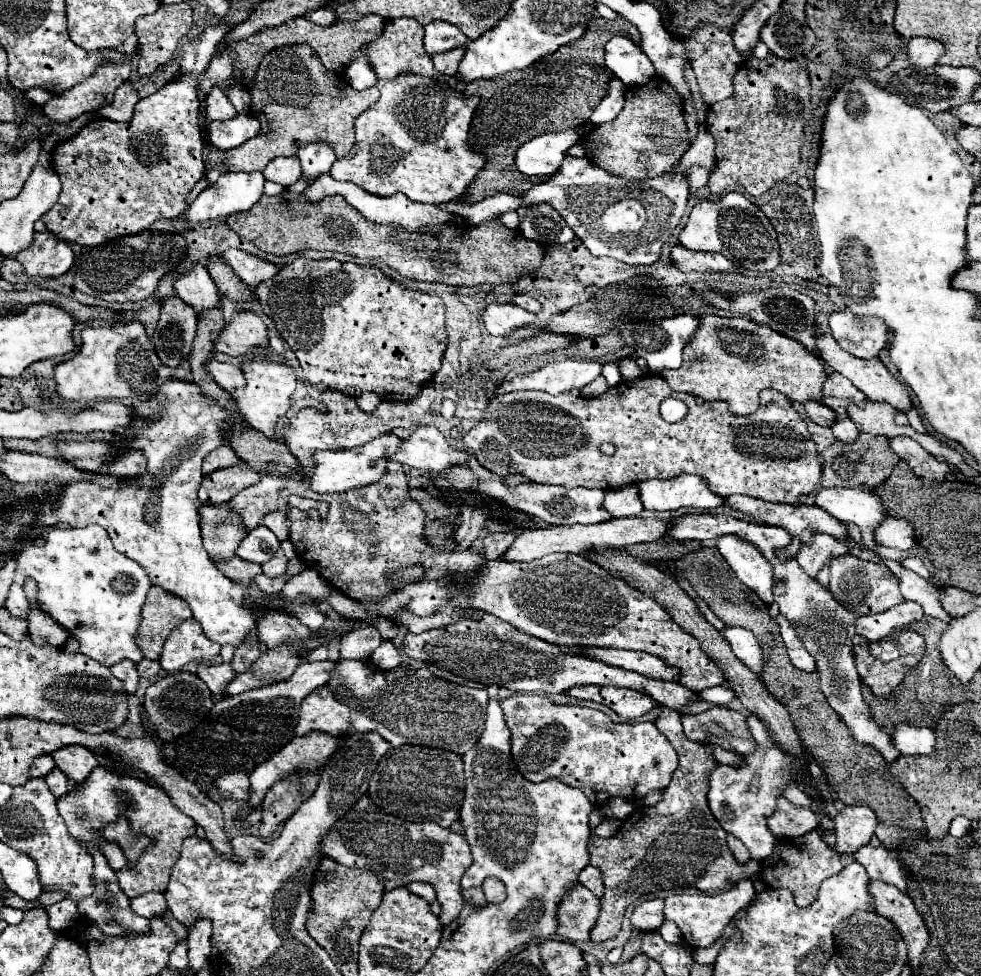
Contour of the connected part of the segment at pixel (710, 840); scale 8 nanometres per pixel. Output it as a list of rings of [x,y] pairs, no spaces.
[[[663,707],[663,713],[655,721],[655,725],[675,747],[679,765],[659,803],[651,807],[641,807],[631,813],[613,837],[589,837],[589,863],[594,863],[605,879],[601,915],[591,931],[593,943],[603,943],[607,939],[617,937],[617,933],[621,931],[625,909],[631,903],[641,901],[643,891],[663,891],[681,887],[721,891],[731,889],[739,879],[747,879],[753,877],[753,873],[759,873],[759,865],[755,861],[739,865],[733,859],[725,841],[725,831],[709,811],[709,773],[719,765],[717,761],[713,761],[711,749],[701,743],[689,741],[683,735],[679,713],[669,707]]]

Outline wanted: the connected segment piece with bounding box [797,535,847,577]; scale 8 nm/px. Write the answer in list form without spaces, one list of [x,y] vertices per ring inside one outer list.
[[[817,535],[817,537],[813,537],[813,541],[809,541],[809,545],[799,547],[797,561],[811,577],[817,577],[819,569],[825,563],[829,563],[833,557],[839,557],[845,553],[847,553],[847,547],[843,543],[839,543],[837,539]]]

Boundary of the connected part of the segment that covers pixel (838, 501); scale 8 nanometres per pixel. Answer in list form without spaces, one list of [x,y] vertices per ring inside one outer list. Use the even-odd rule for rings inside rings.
[[[833,487],[833,489],[817,489],[815,505],[825,509],[829,515],[839,521],[849,521],[859,525],[863,544],[873,551],[873,529],[887,517],[881,499],[873,495],[873,489],[857,487]]]

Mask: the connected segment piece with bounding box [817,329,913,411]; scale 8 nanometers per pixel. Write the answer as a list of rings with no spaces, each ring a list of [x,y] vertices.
[[[817,329],[817,351],[823,357],[823,361],[837,373],[841,373],[843,377],[847,377],[857,389],[861,389],[871,401],[881,401],[881,403],[889,403],[893,405],[897,411],[905,411],[909,407],[913,407],[911,397],[907,393],[907,389],[889,373],[889,369],[883,365],[883,361],[879,357],[873,359],[857,359],[853,355],[849,355],[847,351],[843,351],[837,341],[833,341],[831,333],[825,333],[821,329]]]

